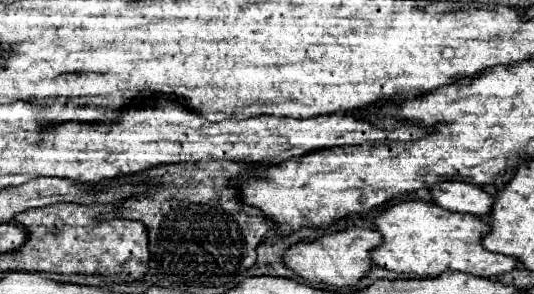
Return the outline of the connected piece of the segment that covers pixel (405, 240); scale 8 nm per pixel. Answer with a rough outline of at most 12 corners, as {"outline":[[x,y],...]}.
{"outline":[[429,201],[381,209],[371,261],[395,273],[497,277],[477,215]]}

